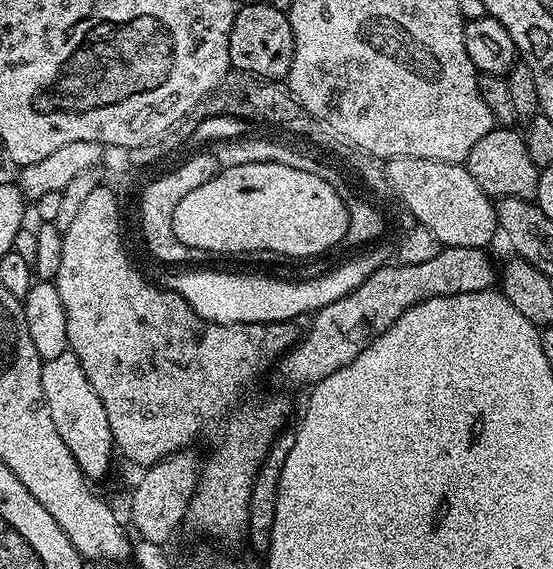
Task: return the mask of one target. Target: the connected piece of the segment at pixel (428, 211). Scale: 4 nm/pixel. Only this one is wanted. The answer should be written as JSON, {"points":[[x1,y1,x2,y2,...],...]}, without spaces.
{"points":[[392,157,386,162,387,182,390,192,399,196,399,201,416,217,418,224,428,229,439,240,440,246,473,247,487,249,499,229,499,214,492,198,477,187,473,175,462,165,451,165,448,161,417,159,416,157]]}

